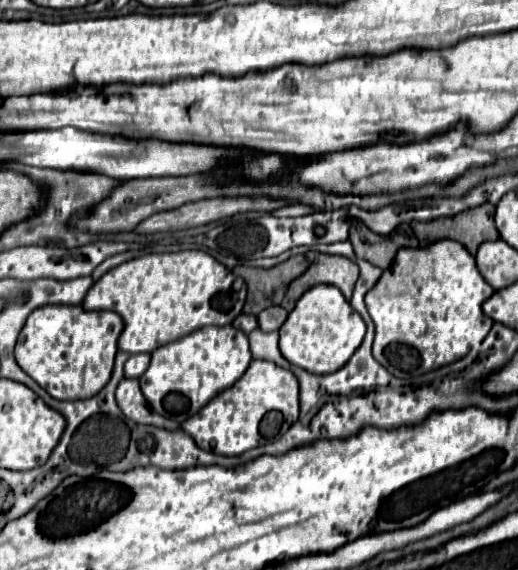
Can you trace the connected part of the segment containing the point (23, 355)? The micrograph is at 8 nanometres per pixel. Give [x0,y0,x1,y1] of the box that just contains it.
[16,305,124,401]

